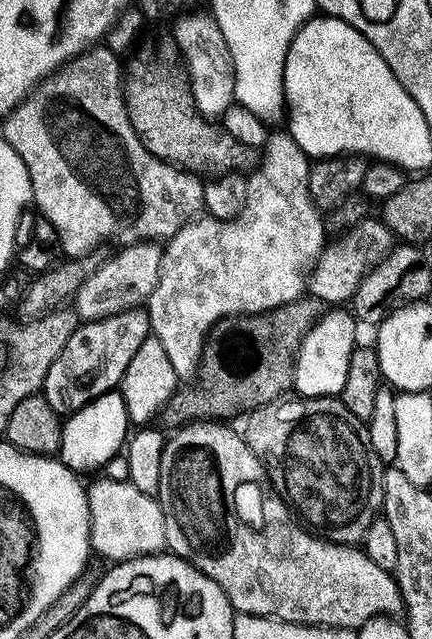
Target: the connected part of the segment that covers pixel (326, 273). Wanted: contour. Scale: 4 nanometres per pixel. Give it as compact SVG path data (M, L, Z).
M367 217L356 226L327 242L314 262L308 276L308 291L323 305L346 305L353 300L356 289L366 279L366 274L380 265L396 246L396 236L378 217Z

